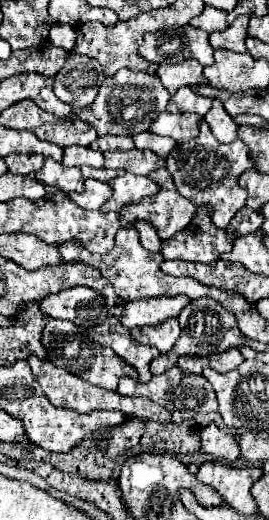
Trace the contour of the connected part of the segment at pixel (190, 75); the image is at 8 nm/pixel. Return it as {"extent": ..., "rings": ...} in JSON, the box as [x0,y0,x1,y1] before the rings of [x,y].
{"extent":[157,59,207,95],"rings":[[[185,59],[177,65],[159,65],[157,75],[167,91],[173,95],[183,85],[205,85],[207,79],[203,75],[203,65],[197,59]]]}

